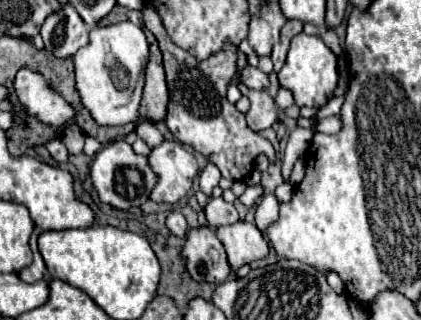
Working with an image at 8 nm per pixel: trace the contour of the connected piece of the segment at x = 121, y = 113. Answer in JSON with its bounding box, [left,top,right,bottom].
[73,23,164,149]

